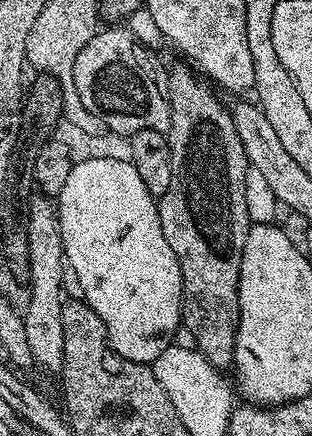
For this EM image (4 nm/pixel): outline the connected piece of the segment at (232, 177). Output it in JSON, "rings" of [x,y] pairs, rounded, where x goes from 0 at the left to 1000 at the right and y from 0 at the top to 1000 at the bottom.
{"rings":[[[590,147],[548,149],[538,167],[545,289],[532,310],[551,356],[551,406],[545,436],[532,436],[532,445],[506,459],[513,516],[519,537],[532,537],[532,555],[545,555],[545,573],[558,573],[571,592],[583,628],[590,686],[577,700],[577,732],[587,759],[615,768],[612,787],[689,844],[728,849],[747,842],[769,736],[763,647],[776,573],[788,564],[788,537],[801,521],[788,472],[788,413],[801,401],[801,378],[740,255],[724,239],[718,248],[715,234],[692,222],[696,204],[638,172],[615,174],[619,158]]]}

